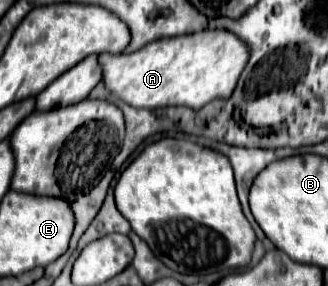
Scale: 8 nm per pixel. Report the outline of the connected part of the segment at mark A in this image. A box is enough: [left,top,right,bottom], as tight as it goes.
[99,29,247,109]

